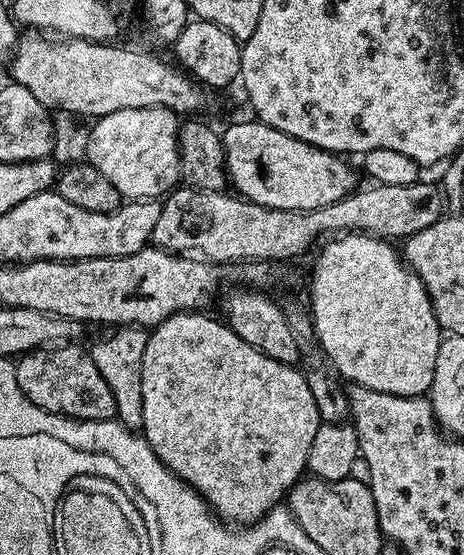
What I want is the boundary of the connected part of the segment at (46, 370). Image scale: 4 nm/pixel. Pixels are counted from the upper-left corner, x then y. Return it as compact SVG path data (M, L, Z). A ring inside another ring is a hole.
M71 342L63 348L38 348L17 357L16 382L20 382L24 398L40 406L40 410L48 410L48 414L88 422L115 419L116 400L112 398L112 390L108 390L108 382L104 382L100 370L96 370L96 362L92 362L89 351L80 345Z

